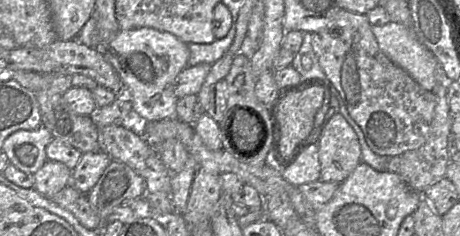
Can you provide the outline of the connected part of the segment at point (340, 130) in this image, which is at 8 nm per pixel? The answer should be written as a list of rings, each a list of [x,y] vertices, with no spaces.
[[[340,113],[325,122],[314,145],[318,148],[321,167],[319,180],[323,182],[341,183],[362,162],[359,139]]]

